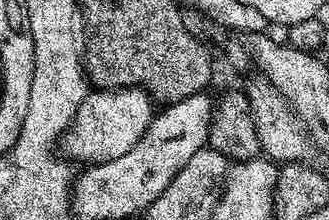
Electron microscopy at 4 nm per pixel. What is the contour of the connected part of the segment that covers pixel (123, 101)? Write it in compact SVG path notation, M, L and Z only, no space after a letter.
M91 89L80 104L74 123L66 129L60 139L60 150L67 159L75 163L93 164L116 160L124 152L136 148L156 113L155 103L144 90L96 90Z

